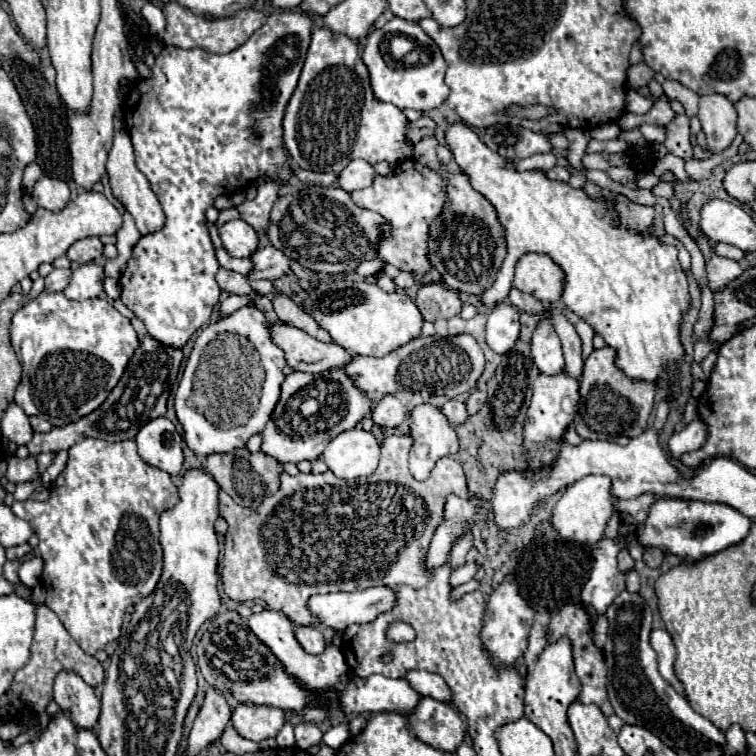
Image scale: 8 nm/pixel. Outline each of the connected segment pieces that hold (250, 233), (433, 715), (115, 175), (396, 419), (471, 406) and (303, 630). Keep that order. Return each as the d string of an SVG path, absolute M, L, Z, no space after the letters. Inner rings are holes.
M242 219L228 221L220 227L220 237L224 243L224 249L232 257L248 257L258 249L258 233L254 227L244 223Z
M422 697L408 721L412 733L420 741L440 751L454 753L466 735L466 725L458 711L450 703L442 703L432 697Z
M120 129L116 131L114 135L114 145L108 153L108 163L106 163L106 171L108 171L108 177L110 177L110 185L112 185L112 191L116 195L116 199L132 213L134 221L136 221L136 227L142 235L150 235L150 233L156 233L164 227L164 211L160 207L160 201L156 199L154 191L150 189L150 183L148 179L144 177L144 173L136 167L134 163L134 147L132 147L132 141L130 141L130 135Z
M384 395L382 401L372 409L372 419L384 429L396 429L406 421L406 413L406 407L394 395Z
M476 389L476 391L470 395L470 399L466 401L468 413L470 413L470 415L474 415L474 413L476 413L476 411L478 411L478 409L484 405L484 403L486 403L486 393L484 393L484 391L478 391L478 389Z
M298 627L296 629L296 639L302 645L302 649L310 655L320 655L326 647L324 637L316 627Z

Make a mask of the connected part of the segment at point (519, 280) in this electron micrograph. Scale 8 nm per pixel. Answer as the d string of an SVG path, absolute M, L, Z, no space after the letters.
M528 253L518 261L512 285L542 303L556 303L564 291L564 271L548 255Z

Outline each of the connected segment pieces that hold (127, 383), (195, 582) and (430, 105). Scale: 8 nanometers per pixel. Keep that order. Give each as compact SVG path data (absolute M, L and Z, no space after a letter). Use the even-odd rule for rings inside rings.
M146 335L142 345L132 355L122 379L118 385L110 391L108 399L90 415L84 419L78 419L76 423L68 423L64 427L52 427L48 433L34 433L28 451L30 455L38 455L44 451L60 451L70 449L72 445L80 443L84 437L92 439L104 439L104 441L124 441L134 439L136 431L144 427L144 423L166 415L166 401L170 395L170 389L178 377L178 369L182 363L182 351L174 347L166 347Z
M188 469L178 485L178 503L160 515L160 545L164 549L164 569L158 589L166 585L178 585L188 599L188 627L186 633L196 633L204 621L220 609L218 595L218 539L214 521L218 519L218 483L200 469Z
M394 17L382 29L374 29L368 35L362 55L364 55L364 63L370 71L370 83L372 83L372 89L374 89L374 95L378 101L388 101L400 109L428 111L428 109L436 109L440 103L444 103L444 99L450 93L448 85L444 83L444 73L446 73L444 57L442 57L440 49L436 47L436 43L416 23ZM394 35L404 35L416 43L416 53L418 53L416 63L410 63L410 65L392 63L390 55L386 55L386 49L388 49L386 37L394 37Z

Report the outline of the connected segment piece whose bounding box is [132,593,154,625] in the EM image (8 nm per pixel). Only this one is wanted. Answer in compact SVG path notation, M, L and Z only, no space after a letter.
M152 593L152 595L148 595L148 597L144 597L144 599L136 605L136 613L132 615L132 625L136 625L140 619L144 619L144 617L146 617L148 609L152 607L152 601L154 601L154 593Z

